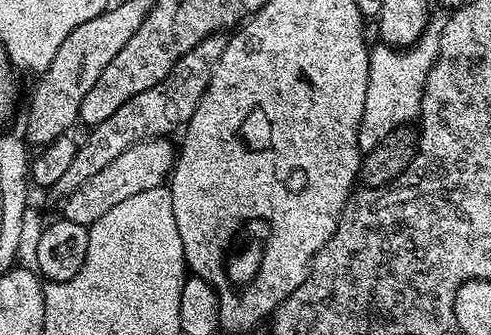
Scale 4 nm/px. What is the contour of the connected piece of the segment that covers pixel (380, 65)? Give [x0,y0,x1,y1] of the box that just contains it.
[358,17,444,152]

